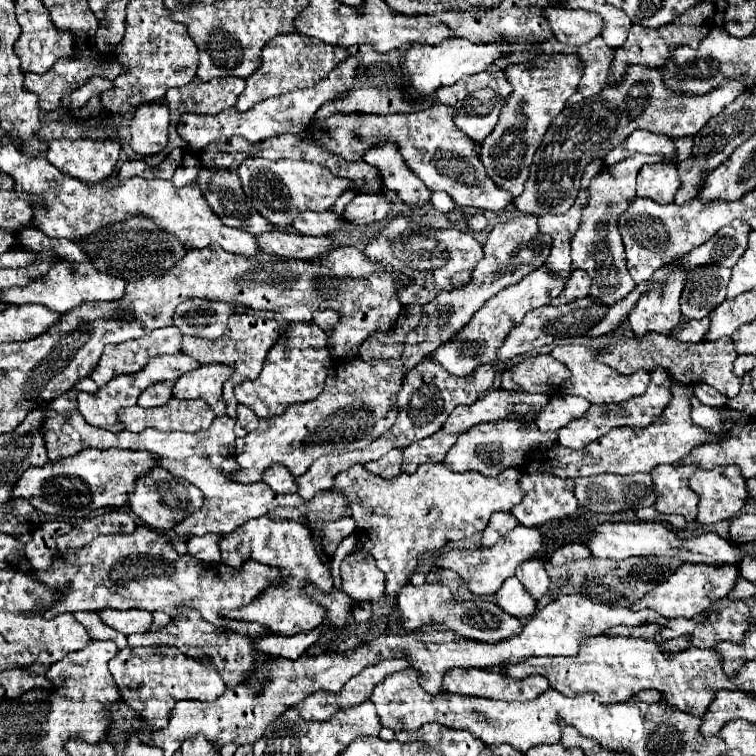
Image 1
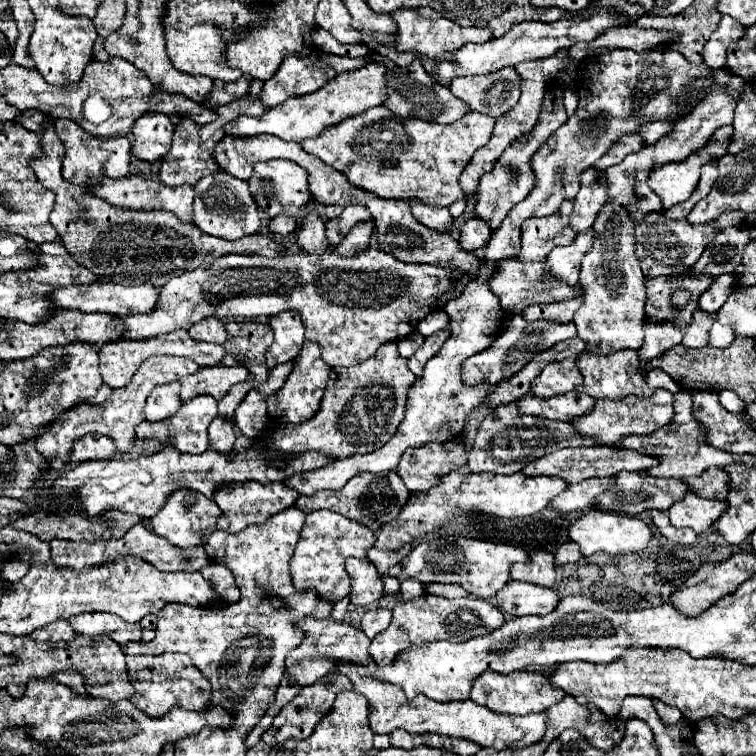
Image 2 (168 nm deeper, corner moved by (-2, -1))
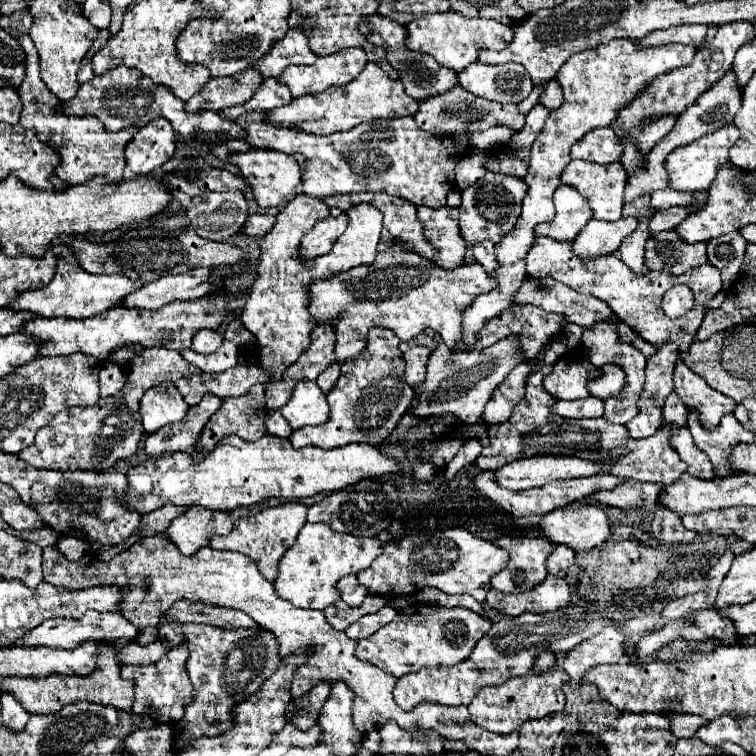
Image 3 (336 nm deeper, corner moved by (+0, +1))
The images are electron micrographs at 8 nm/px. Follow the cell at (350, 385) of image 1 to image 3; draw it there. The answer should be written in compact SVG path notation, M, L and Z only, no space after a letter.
M374 326L362 354L342 362L342 368L350 368L350 372L342 374L338 386L328 394L328 406L332 412L330 420L322 426L306 426L293 431L289 440L294 448L310 445L338 448L350 442L382 444L412 404L414 392L404 380L404 358L400 352L400 340L394 338L394 332Z

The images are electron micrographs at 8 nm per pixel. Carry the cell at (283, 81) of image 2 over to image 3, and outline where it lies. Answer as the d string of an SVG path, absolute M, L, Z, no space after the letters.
M348 48L330 56L320 56L312 66L288 66L280 82L290 86L294 98L304 94L324 92L332 86L344 86L352 82L368 64L364 48Z

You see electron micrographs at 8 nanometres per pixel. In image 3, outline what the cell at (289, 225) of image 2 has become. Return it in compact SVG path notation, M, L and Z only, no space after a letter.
M252 214L246 218L244 226L238 230L240 234L246 236L256 236L256 238L264 238L266 230L270 230L270 226L274 224L274 216L272 214Z

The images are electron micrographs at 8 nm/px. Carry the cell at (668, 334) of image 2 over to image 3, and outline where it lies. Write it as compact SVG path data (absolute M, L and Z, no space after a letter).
M674 344L656 346L656 354L646 364L646 384L638 402L638 416L626 422L630 438L648 438L660 428L662 406L668 394L674 390L674 368L678 362L678 348Z

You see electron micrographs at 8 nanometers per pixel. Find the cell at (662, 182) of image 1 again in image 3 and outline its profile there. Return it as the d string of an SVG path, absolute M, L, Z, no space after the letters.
M734 124L716 130L714 134L706 134L706 138L698 138L686 146L678 146L670 158L666 158L666 170L670 174L670 188L674 190L706 190L714 182L718 168L730 166L728 150L738 140L738 128Z

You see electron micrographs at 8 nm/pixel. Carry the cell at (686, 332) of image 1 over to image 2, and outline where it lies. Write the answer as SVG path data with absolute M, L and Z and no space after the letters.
M714 314L710 318L712 318L712 328L710 328L710 340L708 340L708 344L722 348L722 346L726 346L728 342L732 342L736 338L736 334L732 332L732 328L720 324Z

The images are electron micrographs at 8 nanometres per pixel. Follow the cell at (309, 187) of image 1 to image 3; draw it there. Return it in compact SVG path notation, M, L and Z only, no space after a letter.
M217 146L211 149L223 164L232 164L238 166L240 174L248 180L248 184L252 186L254 194L256 194L256 202L262 210L270 210L270 208L278 208L284 202L288 202L294 196L296 186L300 184L300 166L298 162L282 152L276 150L266 150L266 148L250 148L248 152L231 152L228 148Z

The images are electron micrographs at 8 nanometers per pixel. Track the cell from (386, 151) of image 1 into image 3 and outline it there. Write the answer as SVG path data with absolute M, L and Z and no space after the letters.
M426 206L417 207L417 216L424 230L424 238L438 252L432 262L444 270L454 270L464 266L466 242L458 234L458 210L450 206L432 209Z

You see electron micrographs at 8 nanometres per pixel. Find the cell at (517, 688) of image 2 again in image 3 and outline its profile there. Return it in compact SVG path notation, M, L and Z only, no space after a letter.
M554 670L554 674L526 674L520 678L512 678L510 682L504 682L502 686L486 686L482 688L472 704L468 706L470 718L480 728L494 732L494 734L512 734L518 732L518 728L526 720L540 720L544 716L556 714L564 710L564 692L562 686L568 682L568 674L564 670Z

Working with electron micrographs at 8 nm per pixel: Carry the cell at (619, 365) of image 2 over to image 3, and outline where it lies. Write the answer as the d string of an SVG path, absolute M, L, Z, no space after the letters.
M606 364L606 366L602 366L602 370L604 370L602 378L590 380L588 390L590 390L592 396L598 396L602 400L616 398L620 394L620 390L622 390L624 382L626 382L626 374L624 374L624 370L620 366L614 366L614 364Z

